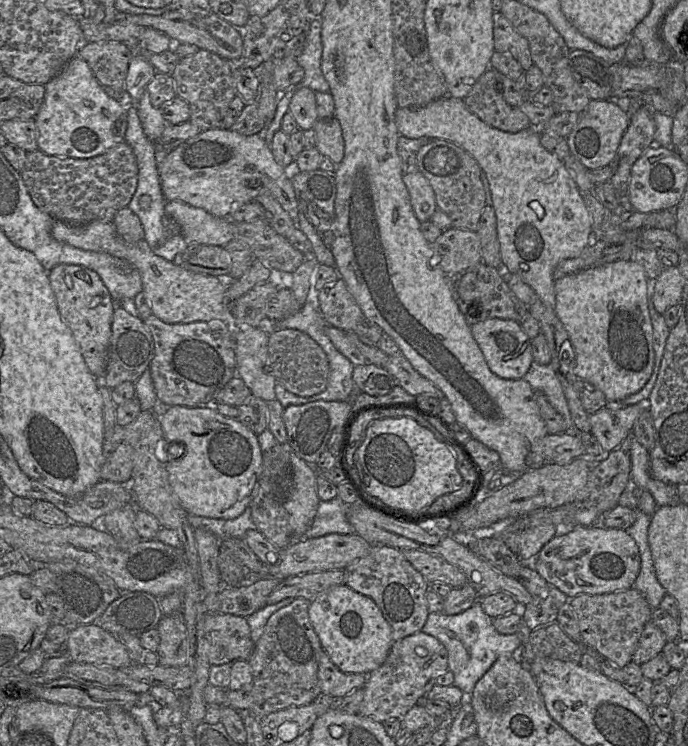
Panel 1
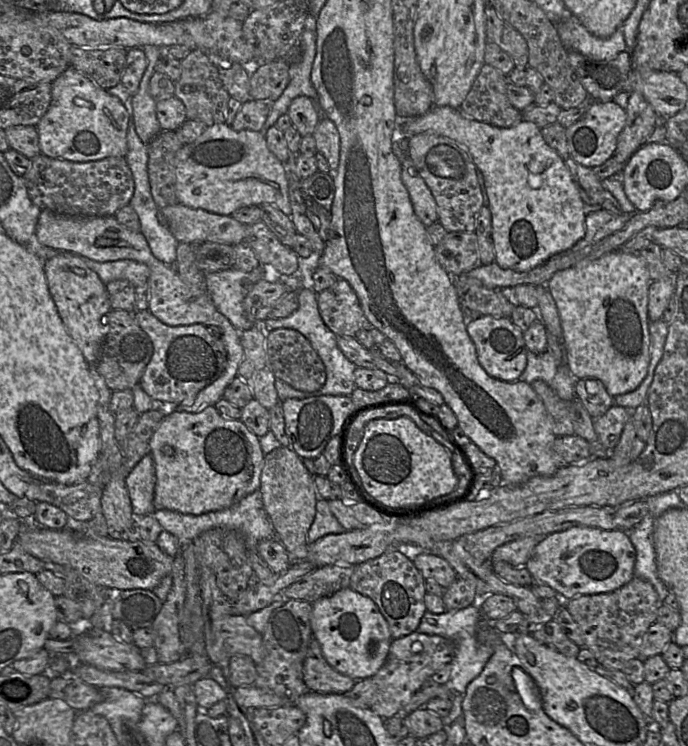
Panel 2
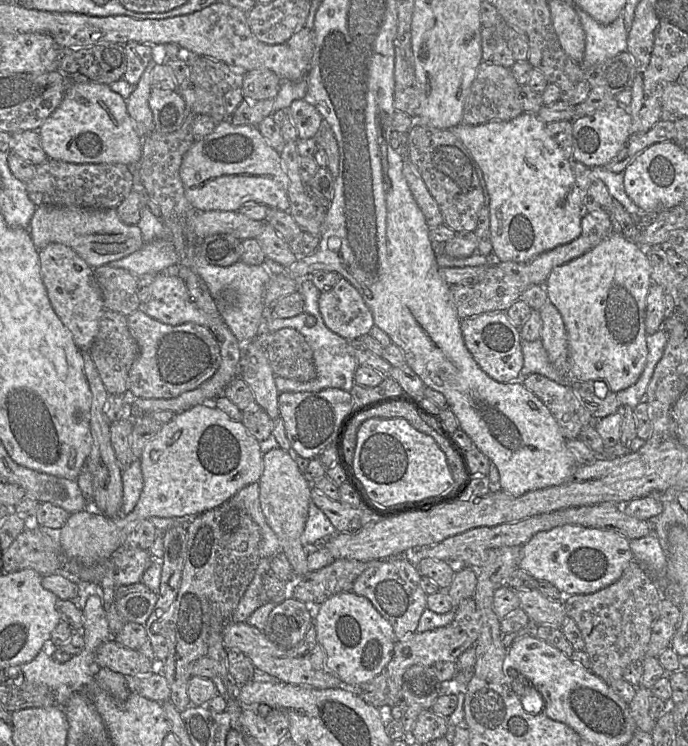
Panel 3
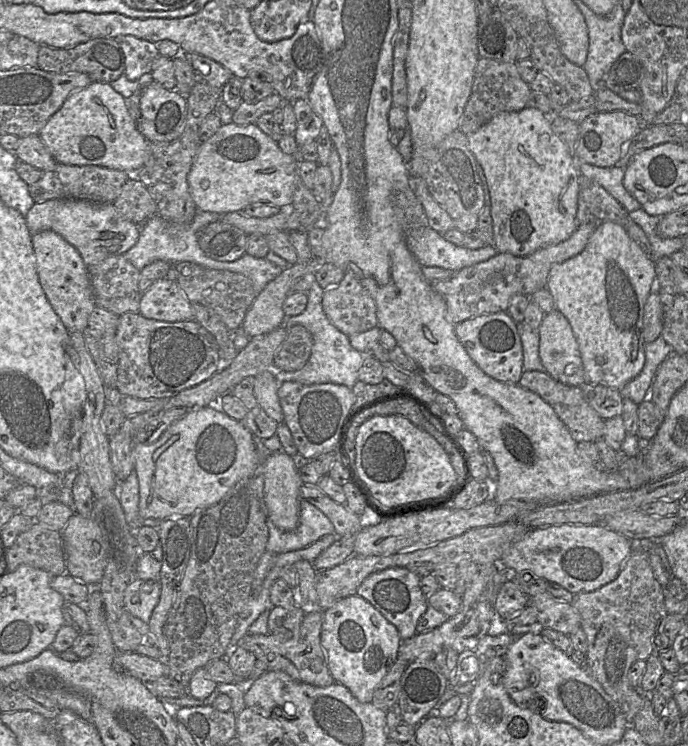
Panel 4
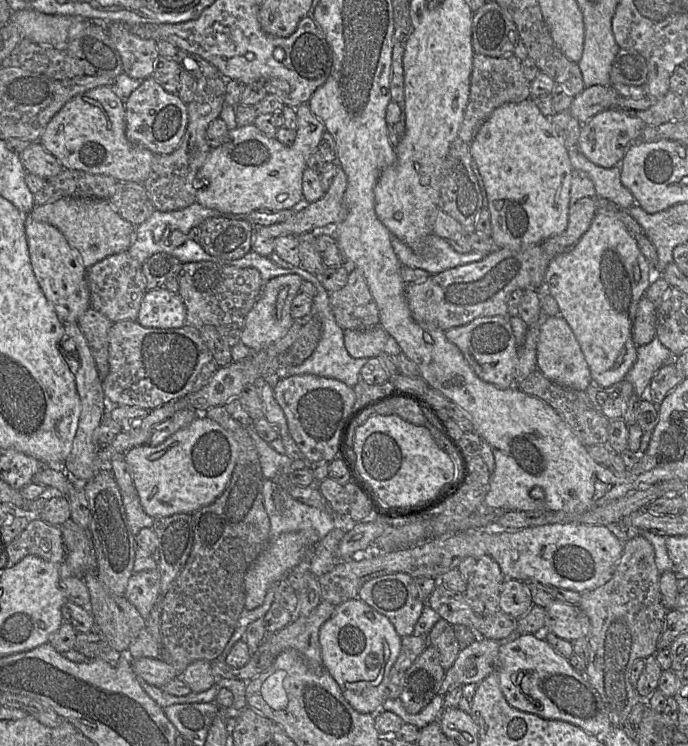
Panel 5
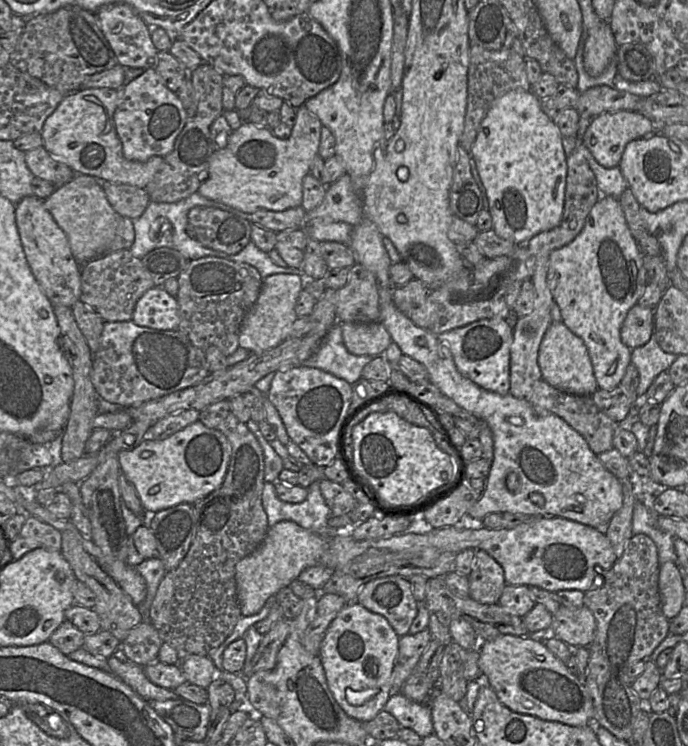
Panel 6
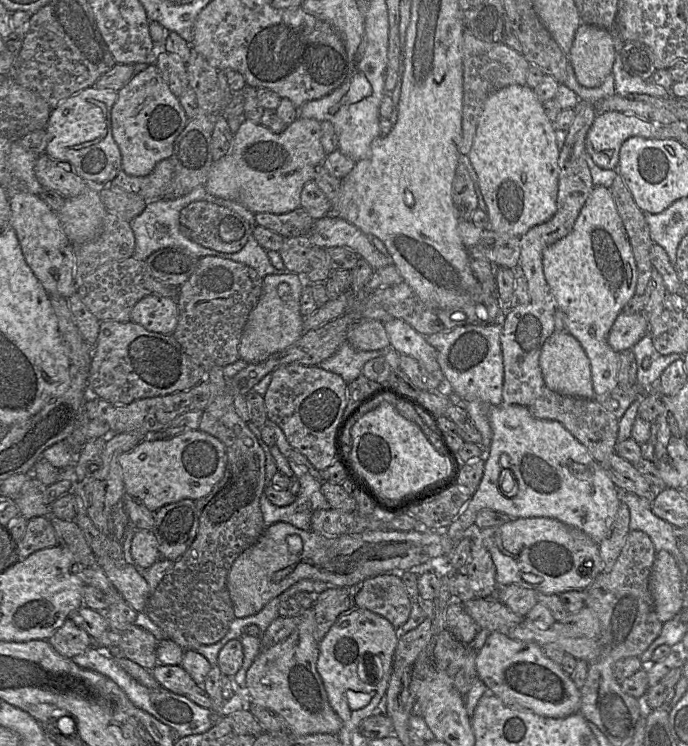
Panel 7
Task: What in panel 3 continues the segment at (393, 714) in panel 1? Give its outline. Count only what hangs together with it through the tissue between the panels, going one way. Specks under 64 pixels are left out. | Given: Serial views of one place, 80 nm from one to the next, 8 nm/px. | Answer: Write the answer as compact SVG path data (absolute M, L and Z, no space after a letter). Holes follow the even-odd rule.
M473 598L464 599L455 609L453 621L444 627L415 632L397 640L392 659L386 667L388 683L388 706L391 708L402 700L402 685L405 672L413 665L434 666L437 662L456 662L458 657L475 645L481 630L481 615Z

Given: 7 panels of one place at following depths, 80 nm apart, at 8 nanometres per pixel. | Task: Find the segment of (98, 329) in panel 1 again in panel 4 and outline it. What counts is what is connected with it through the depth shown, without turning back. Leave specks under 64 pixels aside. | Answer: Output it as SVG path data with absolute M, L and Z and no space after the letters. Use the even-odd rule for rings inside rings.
M51 230L32 235L31 243L39 283L54 312L68 332L83 333L87 327L89 315L96 307L88 267L84 264L78 251Z

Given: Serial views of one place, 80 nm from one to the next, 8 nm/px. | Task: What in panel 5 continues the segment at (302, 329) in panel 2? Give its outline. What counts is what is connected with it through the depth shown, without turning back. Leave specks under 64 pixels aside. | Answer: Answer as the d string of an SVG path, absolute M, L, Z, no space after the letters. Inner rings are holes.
M301 266L293 267L292 271L304 280L311 282L316 288L316 294L312 299L313 303L310 315L316 315L319 318L322 332L316 349L302 364L295 367L285 367L275 373L280 379L294 375L310 374L339 380L347 386L354 388L361 379L360 371L369 358L353 358L347 352L344 345L344 330L339 326L335 319L329 303L329 292L325 290L320 280L315 275L304 270Z

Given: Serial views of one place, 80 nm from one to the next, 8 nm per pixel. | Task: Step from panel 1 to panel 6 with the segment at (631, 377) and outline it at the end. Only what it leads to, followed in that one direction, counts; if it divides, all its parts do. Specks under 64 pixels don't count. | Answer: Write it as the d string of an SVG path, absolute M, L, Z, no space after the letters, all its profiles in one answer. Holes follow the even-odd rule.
M601 195L581 232L569 244L551 252L547 283L563 323L584 342L599 389L620 385L631 363L631 350L621 340L621 326L647 285L644 253L627 225L617 198Z

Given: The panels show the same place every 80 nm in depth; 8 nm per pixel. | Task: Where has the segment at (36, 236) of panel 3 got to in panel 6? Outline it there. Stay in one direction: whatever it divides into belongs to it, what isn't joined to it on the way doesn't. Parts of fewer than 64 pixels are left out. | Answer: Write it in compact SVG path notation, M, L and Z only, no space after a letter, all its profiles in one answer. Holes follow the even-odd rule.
M74 175L70 182L56 187L43 201L45 209L67 236L73 257L81 265L108 251L108 245L115 237L119 218L122 218L107 201L102 182L107 181L98 181L87 175Z

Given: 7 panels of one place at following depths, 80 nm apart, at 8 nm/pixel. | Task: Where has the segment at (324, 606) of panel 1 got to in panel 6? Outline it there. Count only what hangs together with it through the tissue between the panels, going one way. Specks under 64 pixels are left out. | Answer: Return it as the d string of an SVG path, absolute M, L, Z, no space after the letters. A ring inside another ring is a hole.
M357 601L348 602L330 623L320 644L319 657L329 690L349 717L367 722L384 709L390 698L391 675L398 654L399 638L385 617L369 611Z

